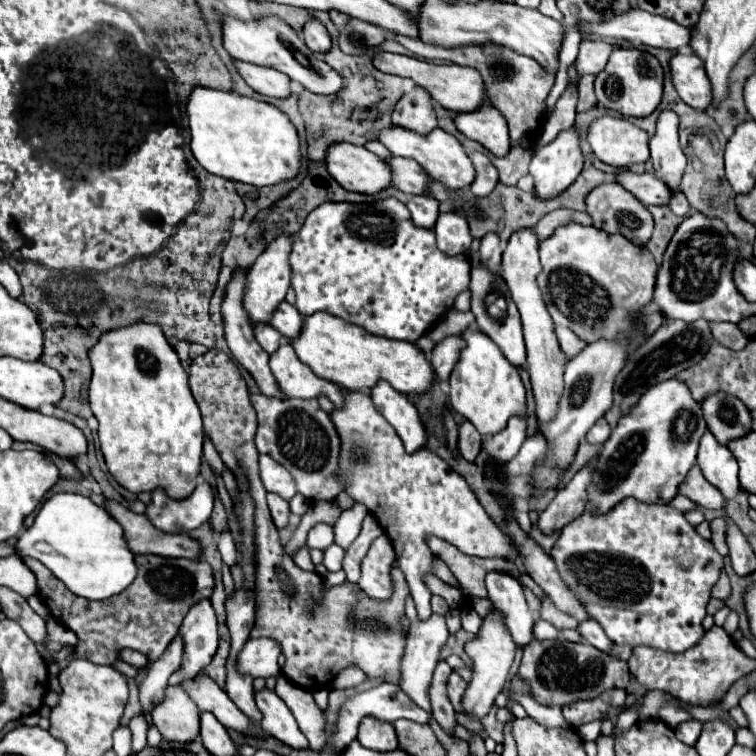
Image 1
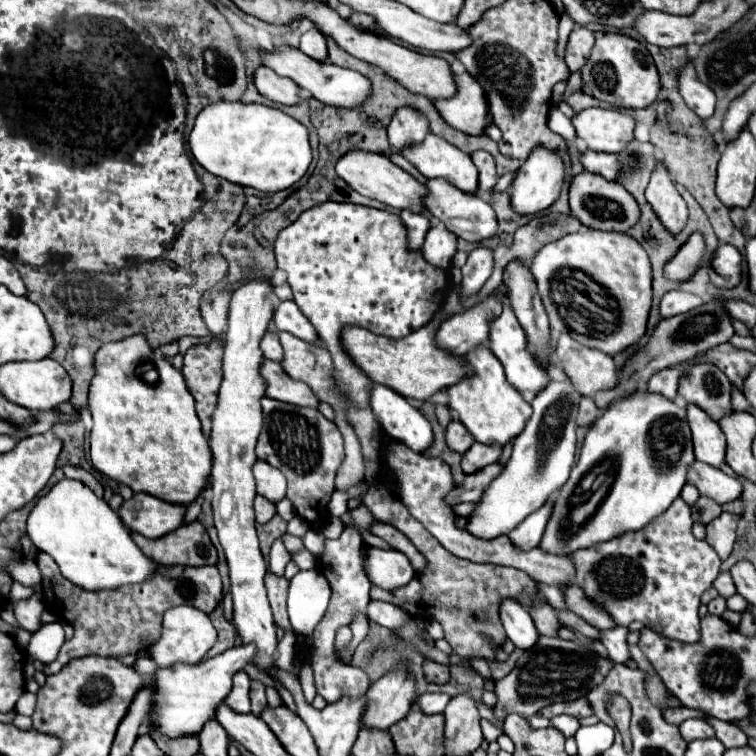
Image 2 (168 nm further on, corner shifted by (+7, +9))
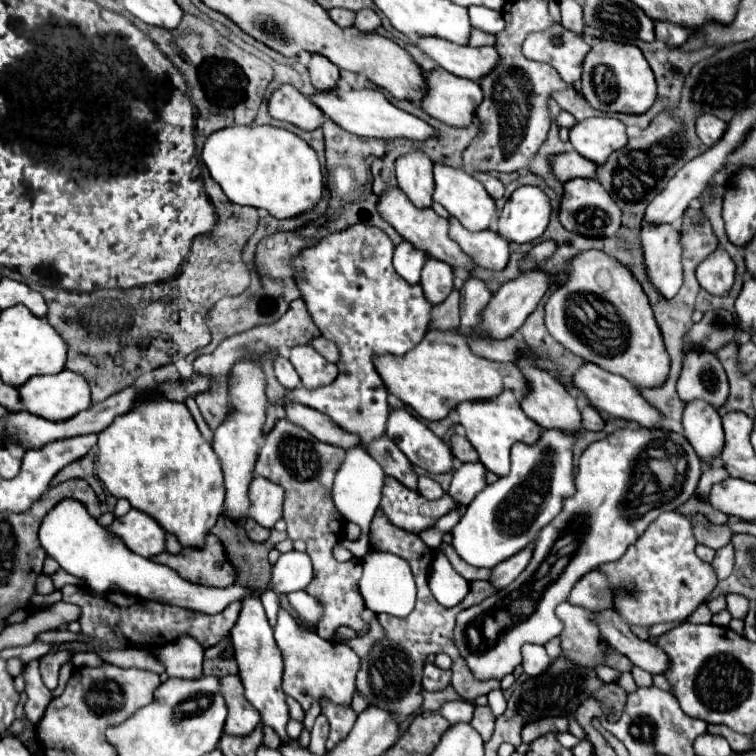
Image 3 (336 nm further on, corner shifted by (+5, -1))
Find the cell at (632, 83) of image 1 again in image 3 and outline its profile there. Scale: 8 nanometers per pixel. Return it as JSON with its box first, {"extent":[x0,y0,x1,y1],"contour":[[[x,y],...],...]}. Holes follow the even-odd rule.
{"extent":[581,39,657,114],"contour":[[[610,39],[599,40],[585,56],[581,84],[581,94],[601,112],[641,114],[647,112],[657,96],[657,84],[643,52],[635,44]]]}

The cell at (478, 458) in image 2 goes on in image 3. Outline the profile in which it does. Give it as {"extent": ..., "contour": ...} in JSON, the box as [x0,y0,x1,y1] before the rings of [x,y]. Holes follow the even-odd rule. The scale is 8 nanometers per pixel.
{"extent":[447,462,487,508],"contour":[[[481,462],[461,464],[459,470],[455,470],[455,474],[453,474],[447,494],[455,500],[455,504],[459,508],[469,506],[471,500],[475,498],[475,494],[485,488],[485,474],[487,474],[487,470]]]}

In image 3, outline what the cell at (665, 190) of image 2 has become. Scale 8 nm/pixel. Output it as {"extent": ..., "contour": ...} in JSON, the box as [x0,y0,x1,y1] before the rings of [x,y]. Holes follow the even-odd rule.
{"extent":[641,224,681,300],"contour":[[[671,224],[641,228],[643,260],[649,282],[657,292],[671,300],[681,288],[681,234]]]}

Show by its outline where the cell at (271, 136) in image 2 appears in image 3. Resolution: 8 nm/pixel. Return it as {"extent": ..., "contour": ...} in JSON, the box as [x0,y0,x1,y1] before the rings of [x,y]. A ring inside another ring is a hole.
{"extent":[203,124,325,220],"contour":[[[257,124],[223,128],[207,138],[203,162],[233,204],[263,208],[277,220],[301,216],[323,198],[325,184],[315,150],[283,128]]]}

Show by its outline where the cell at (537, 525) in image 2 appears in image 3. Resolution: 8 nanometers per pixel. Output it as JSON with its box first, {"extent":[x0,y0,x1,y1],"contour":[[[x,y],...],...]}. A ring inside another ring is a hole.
{"extent":[489,546,533,590],"contour":[[[533,546],[525,548],[525,552],[517,552],[517,556],[511,556],[509,560],[497,564],[497,568],[491,570],[491,576],[489,576],[489,582],[493,584],[495,590],[503,590],[505,586],[509,586],[523,570],[525,566],[529,564],[531,560],[531,550]]]}

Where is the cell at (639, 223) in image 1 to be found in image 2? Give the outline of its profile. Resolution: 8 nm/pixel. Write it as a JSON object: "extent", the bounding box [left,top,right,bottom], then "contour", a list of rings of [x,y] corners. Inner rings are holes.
{"extent":[569,172,639,232],"contour":[[[581,172],[573,178],[569,186],[569,204],[571,204],[571,212],[587,228],[627,232],[639,220],[639,204],[635,204],[635,198],[631,198],[631,194],[627,194],[627,190],[619,186],[619,182],[609,182],[599,174],[591,174],[591,172]]]}

